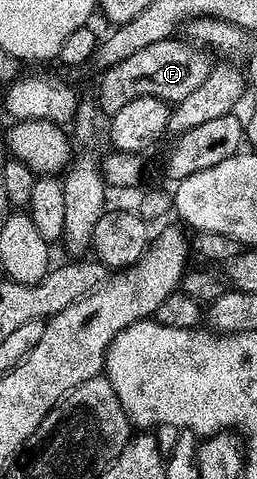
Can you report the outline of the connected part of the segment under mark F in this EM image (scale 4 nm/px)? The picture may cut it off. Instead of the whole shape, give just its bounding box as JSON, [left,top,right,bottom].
[97,37,211,117]

